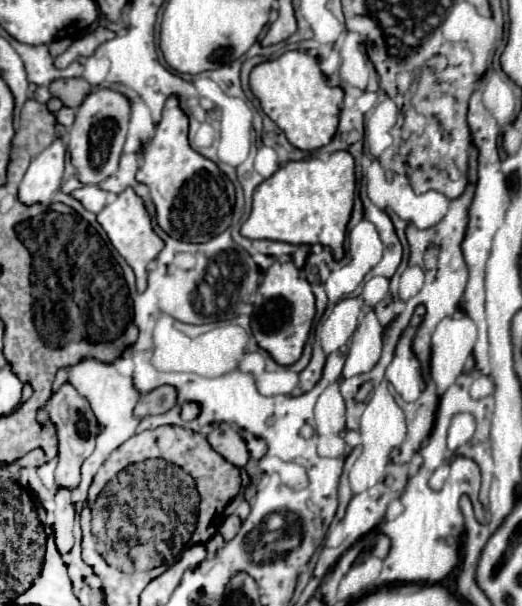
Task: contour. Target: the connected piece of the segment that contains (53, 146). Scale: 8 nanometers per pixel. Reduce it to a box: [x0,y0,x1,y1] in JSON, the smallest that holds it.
[18,137,66,205]

